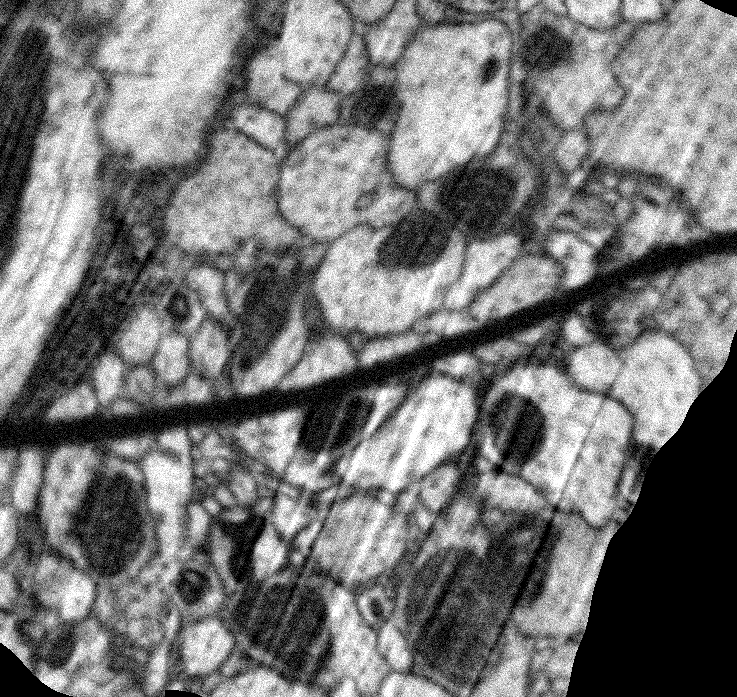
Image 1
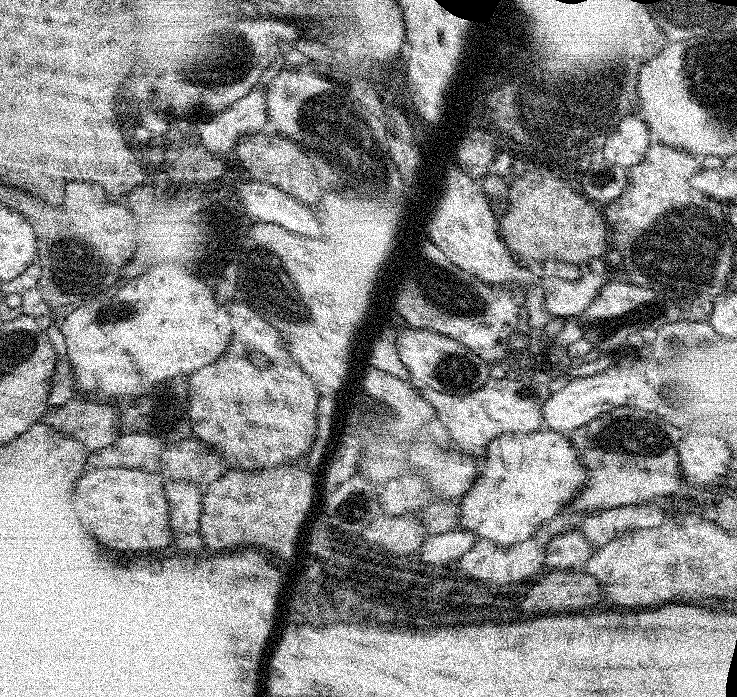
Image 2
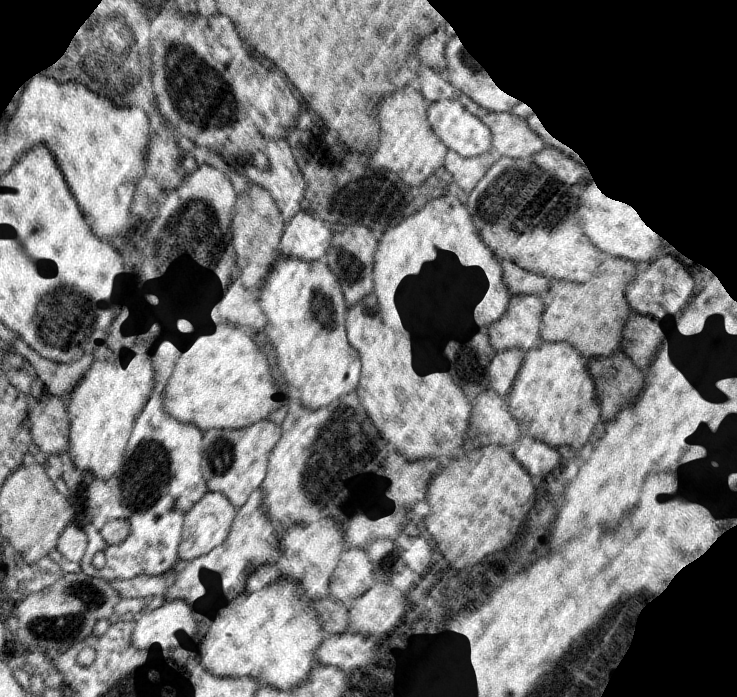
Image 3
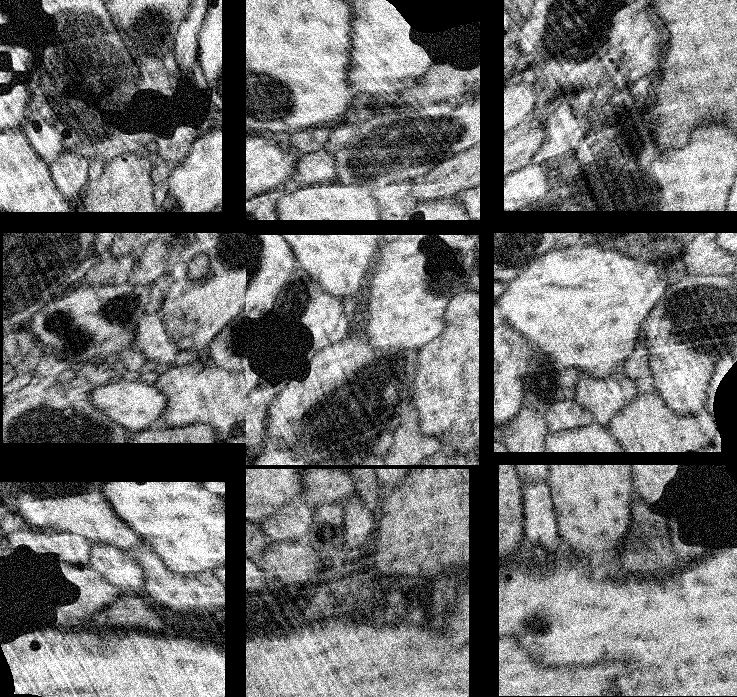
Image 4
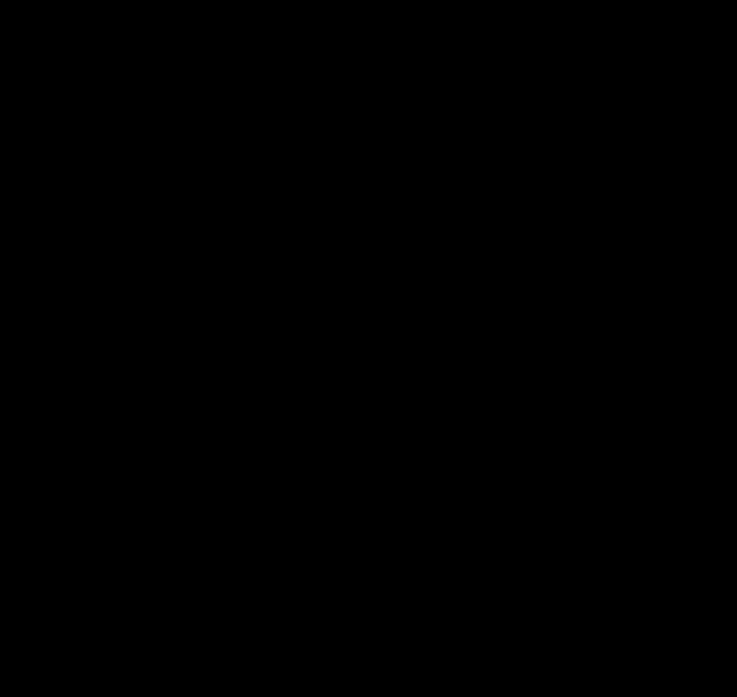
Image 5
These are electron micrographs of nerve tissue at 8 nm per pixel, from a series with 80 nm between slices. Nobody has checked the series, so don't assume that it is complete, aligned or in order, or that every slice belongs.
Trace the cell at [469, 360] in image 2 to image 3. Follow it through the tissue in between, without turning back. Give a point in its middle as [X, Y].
[206, 524]

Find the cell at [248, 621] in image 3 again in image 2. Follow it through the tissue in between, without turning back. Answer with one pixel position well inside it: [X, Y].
[531, 478]

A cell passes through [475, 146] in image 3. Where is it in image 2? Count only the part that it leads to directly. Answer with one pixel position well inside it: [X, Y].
[14, 247]

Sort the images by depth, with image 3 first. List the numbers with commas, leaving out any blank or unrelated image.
3, 4, 1, 2

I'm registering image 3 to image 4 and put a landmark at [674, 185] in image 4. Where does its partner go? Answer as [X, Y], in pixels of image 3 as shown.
[392, 164]

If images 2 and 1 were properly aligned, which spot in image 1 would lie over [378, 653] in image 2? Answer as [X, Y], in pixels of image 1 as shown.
[40, 294]

